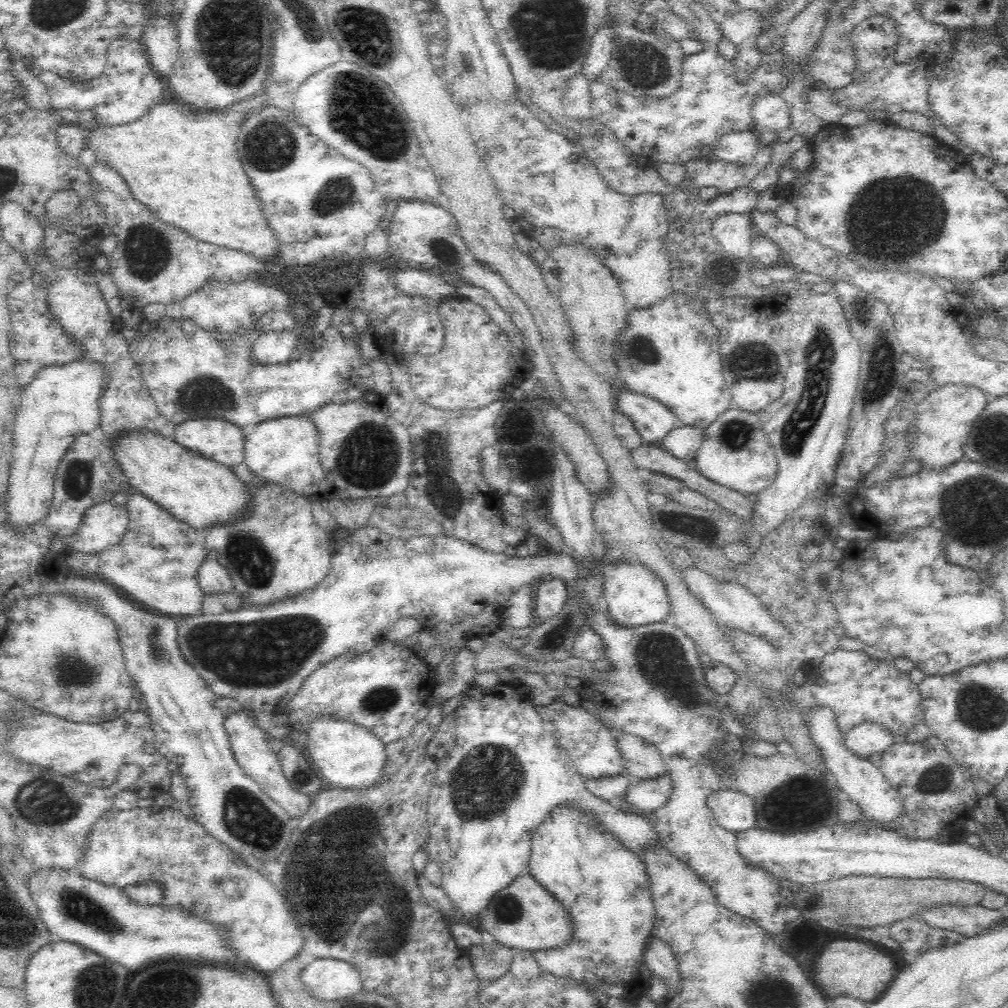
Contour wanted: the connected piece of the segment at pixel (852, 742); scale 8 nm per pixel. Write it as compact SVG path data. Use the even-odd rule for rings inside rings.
M863 722L842 732L842 741L852 754L863 759L876 759L889 750L896 737L878 723Z

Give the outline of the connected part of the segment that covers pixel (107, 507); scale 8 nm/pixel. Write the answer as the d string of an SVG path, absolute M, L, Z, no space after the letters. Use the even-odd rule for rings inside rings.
M113 500L97 504L84 513L84 520L78 530L65 537L68 551L101 553L122 540L128 524L130 518L125 505Z

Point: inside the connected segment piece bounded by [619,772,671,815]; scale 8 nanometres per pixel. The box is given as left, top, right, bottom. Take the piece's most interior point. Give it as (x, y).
(647, 796)

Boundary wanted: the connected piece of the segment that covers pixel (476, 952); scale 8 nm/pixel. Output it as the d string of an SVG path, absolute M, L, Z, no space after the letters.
M485 938L480 945L470 947L467 953L478 980L486 983L500 978L511 969L515 950Z

